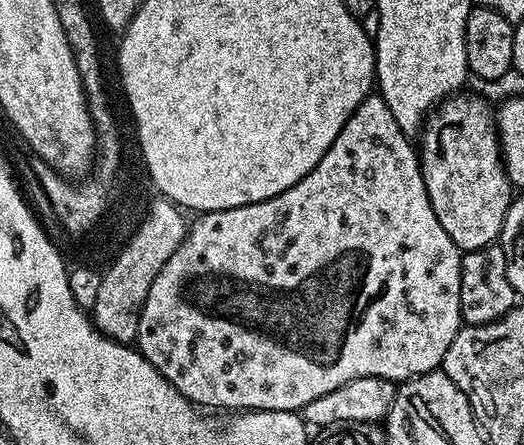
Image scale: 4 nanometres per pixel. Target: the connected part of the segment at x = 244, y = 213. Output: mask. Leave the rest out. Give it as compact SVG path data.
M379 95L367 96L363 99L363 103L359 103L359 107L355 107L351 119L347 119L347 123L343 123L343 131L339 131L339 135L335 135L335 143L331 143L331 147L327 147L327 155L323 155L323 159L319 159L316 167L303 175L303 179L299 179L299 183L295 183L295 187L291 187L271 199L263 199L259 203L247 203L243 207L231 207L223 211L200 214L196 218L198 221L194 225L192 222L188 226L183 243L177 248L175 255L171 255L171 259L167 259L163 271L159 271L155 283L151 283L151 291L147 295L147 299L143 303L143 311L139 315L139 331L135 345L149 360L151 367L155 367L155 371L159 371L159 375L163 375L163 379L167 379L167 383L174 385L179 391L179 395L183 395L194 405L204 407L206 410L256 411L266 409L267 411L287 411L288 413L303 411L307 407L307 403L319 399L319 395L327 395L327 391L335 391L335 387L343 387L343 383L351 383L355 379L382 377L394 383L404 383L410 377L418 377L424 373L440 370L443 359L447 355L447 347L451 347L451 339L455 339L455 335L463 327L461 308L459 307L462 250L458 249L455 243L451 243L451 235L447 235L447 231L443 231L443 223L439 223L439 219L435 219L435 211L431 207L431 199L427 195L427 187L423 183L419 153L414 142L412 145L409 141L412 140L402 131L399 123L395 123L395 115L391 115L391 107L387 107L385 100Z

